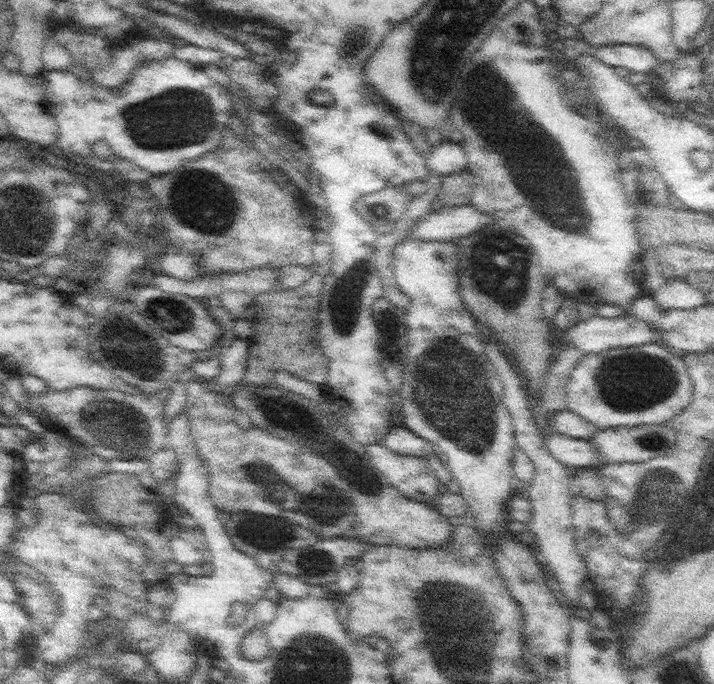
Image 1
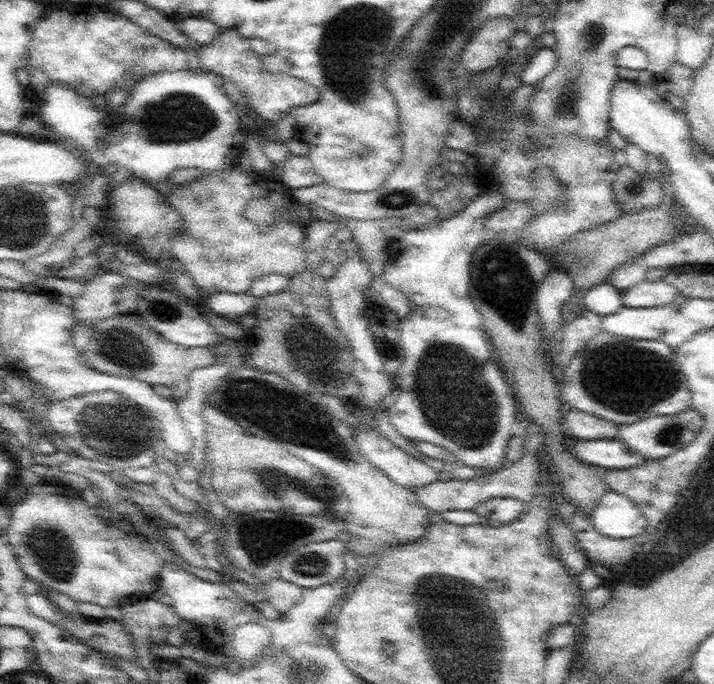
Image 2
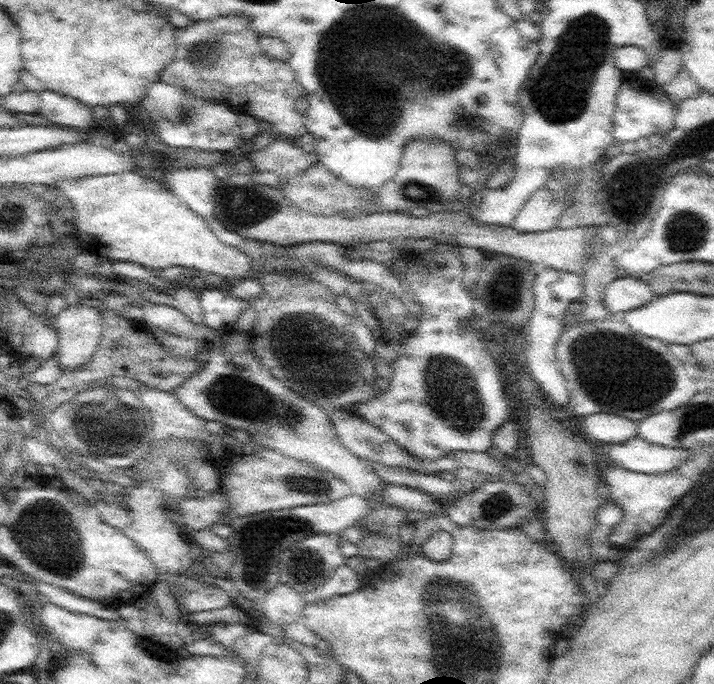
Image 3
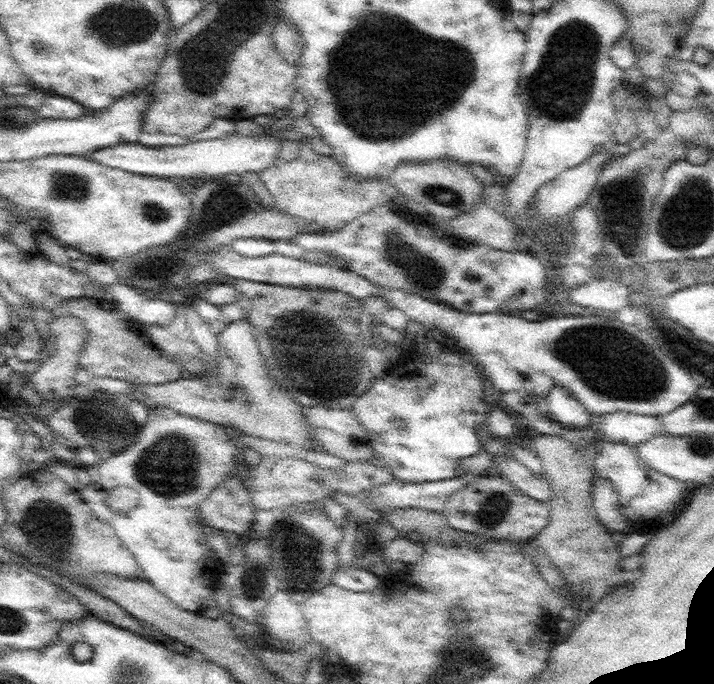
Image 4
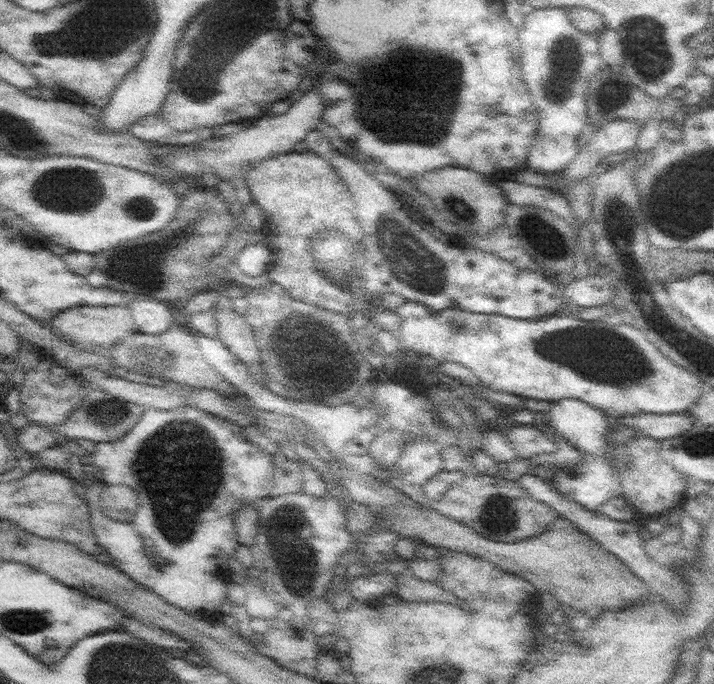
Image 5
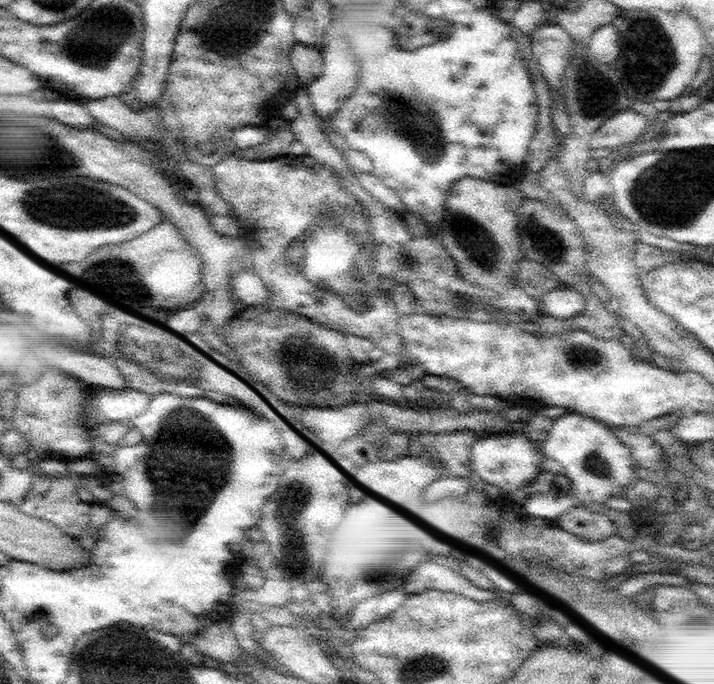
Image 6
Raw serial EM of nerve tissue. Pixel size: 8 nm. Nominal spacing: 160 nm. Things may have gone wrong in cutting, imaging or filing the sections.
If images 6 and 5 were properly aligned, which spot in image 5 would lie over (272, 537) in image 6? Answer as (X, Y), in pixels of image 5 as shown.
(268, 543)

